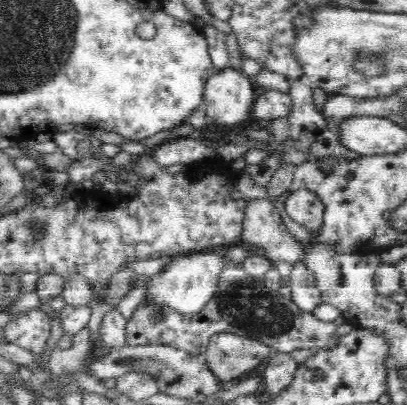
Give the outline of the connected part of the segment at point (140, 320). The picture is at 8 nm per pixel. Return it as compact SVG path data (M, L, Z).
M241 268L223 270L213 298L194 313L181 313L169 303L146 297L137 304L126 324L127 344L133 346L169 345L203 355L215 334L229 333L251 338L270 346L275 352L293 354L299 350L335 352L341 346L339 326L305 312L278 290L269 290L262 281L248 278Z

